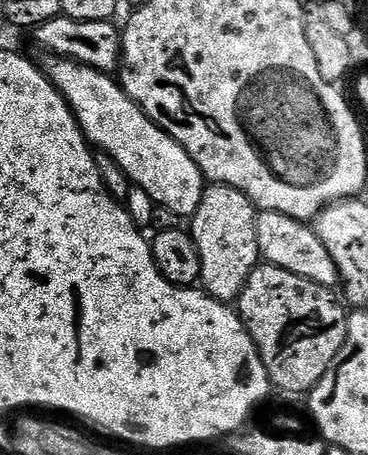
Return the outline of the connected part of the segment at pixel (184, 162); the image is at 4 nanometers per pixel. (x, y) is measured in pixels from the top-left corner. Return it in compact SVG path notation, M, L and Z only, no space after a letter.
M48 56L45 59L42 62L45 76L72 109L72 115L89 143L99 153L110 155L118 168L126 172L132 185L142 188L157 206L170 208L170 212L182 220L191 219L204 195L206 179L186 148L182 148L182 144L175 142L158 124L151 122L144 109L130 100L113 75L69 58Z

